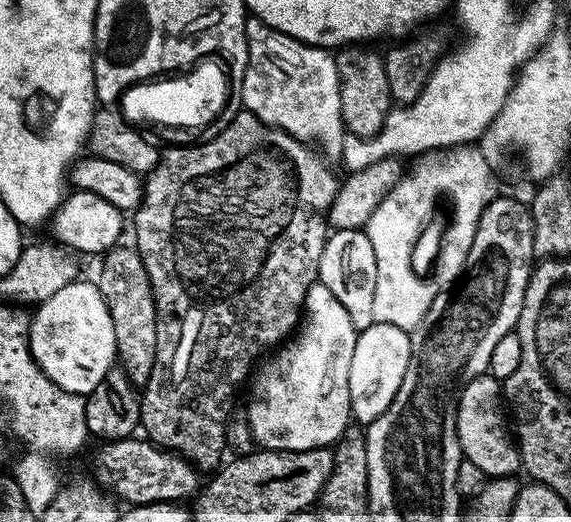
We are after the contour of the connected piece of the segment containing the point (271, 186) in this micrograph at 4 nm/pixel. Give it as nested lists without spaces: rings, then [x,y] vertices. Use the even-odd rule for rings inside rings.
[[[239,110],[234,120],[216,137],[198,141],[195,147],[170,147],[167,151],[163,150],[158,164],[145,176],[142,205],[132,215],[132,243],[144,261],[144,269],[148,269],[156,301],[156,365],[152,365],[152,373],[146,386],[140,391],[140,427],[143,432],[146,430],[144,435],[149,442],[165,450],[174,451],[177,455],[183,455],[202,473],[213,472],[223,462],[222,450],[226,447],[226,418],[230,415],[230,402],[233,401],[238,386],[251,378],[252,368],[255,366],[254,358],[261,351],[269,352],[277,348],[295,334],[306,305],[308,289],[318,282],[320,253],[324,253],[328,238],[328,223],[323,213],[329,212],[330,202],[338,192],[340,179],[330,172],[331,164],[317,150],[309,151],[306,147],[309,146],[303,140],[292,137],[278,127],[269,127],[250,111]]]

